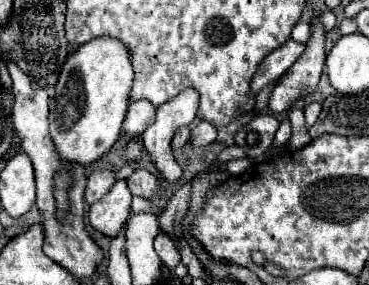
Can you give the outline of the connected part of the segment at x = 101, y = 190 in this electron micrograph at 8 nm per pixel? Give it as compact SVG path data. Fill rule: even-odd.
M95 170L87 178L87 188L85 188L85 202L93 204L97 202L103 194L109 192L109 188L115 184L115 172L111 170Z

